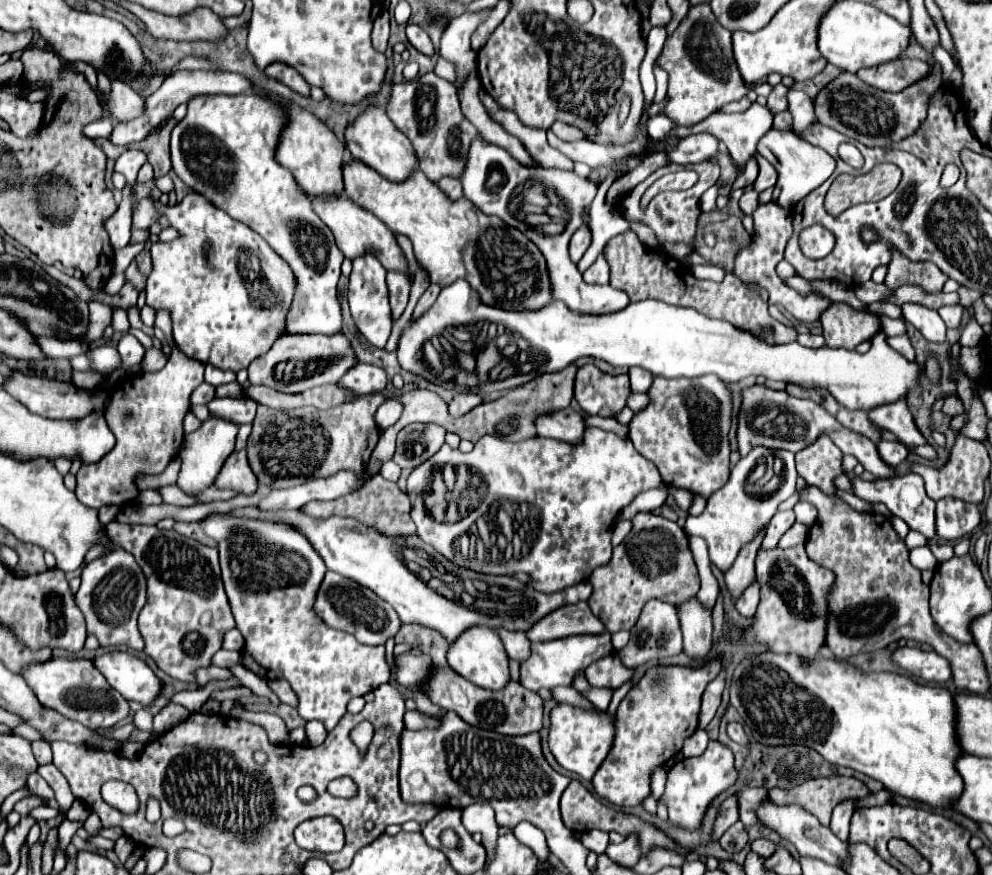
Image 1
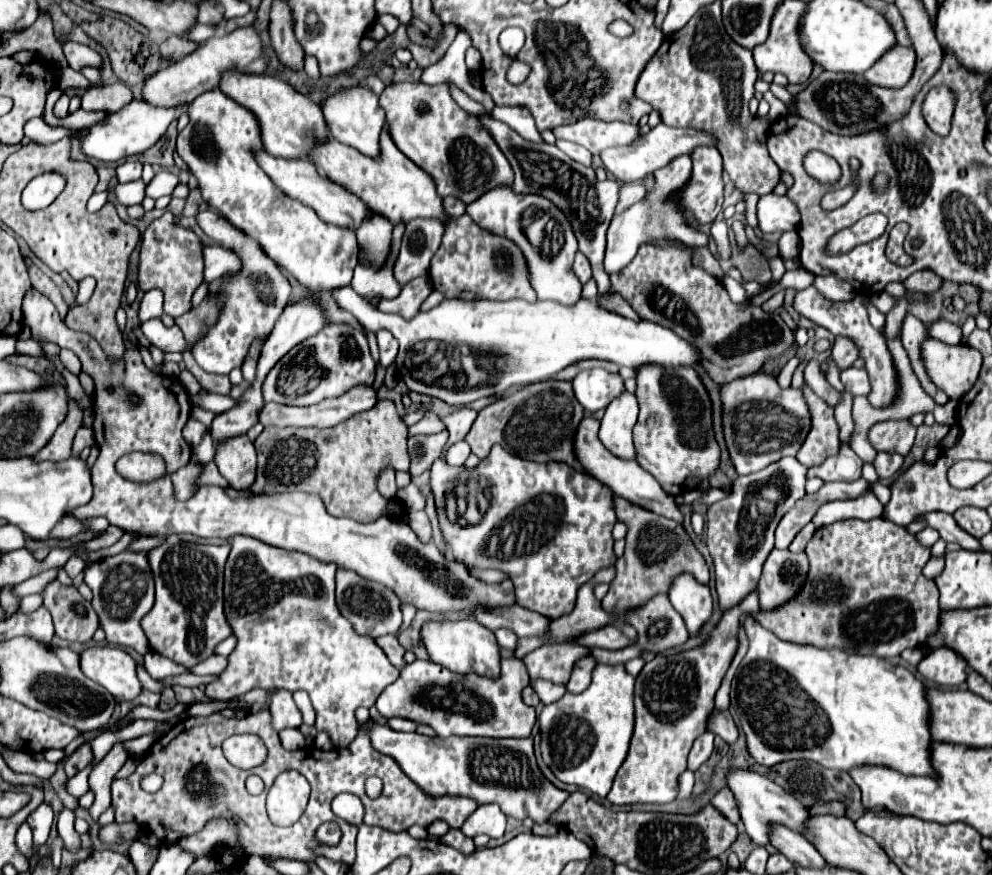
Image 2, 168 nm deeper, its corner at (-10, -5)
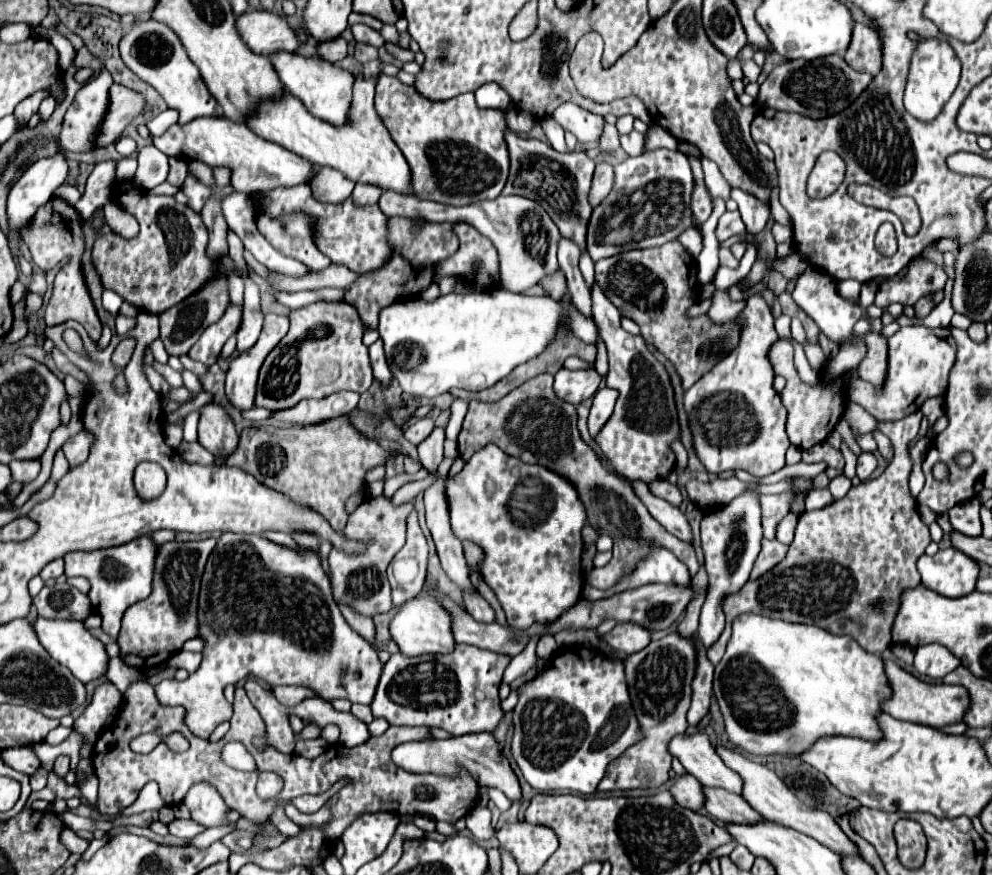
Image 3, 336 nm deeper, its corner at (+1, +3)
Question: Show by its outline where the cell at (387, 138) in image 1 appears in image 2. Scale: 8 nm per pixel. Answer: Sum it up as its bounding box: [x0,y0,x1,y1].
[322,86,386,156]

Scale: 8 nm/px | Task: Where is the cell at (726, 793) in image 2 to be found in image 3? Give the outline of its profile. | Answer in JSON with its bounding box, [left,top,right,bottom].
[669,774,703,812]

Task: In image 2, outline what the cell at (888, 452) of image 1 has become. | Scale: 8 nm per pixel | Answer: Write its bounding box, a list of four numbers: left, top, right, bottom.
[874,452,904,478]

